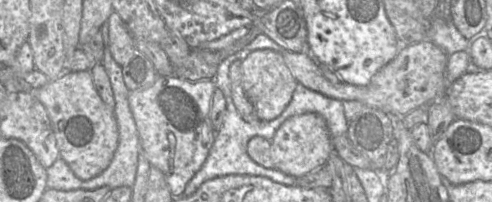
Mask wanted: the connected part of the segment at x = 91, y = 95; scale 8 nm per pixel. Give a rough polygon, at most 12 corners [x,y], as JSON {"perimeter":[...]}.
{"perimeter":[[91,72],[28,91],[81,180],[102,173],[119,132]]}

